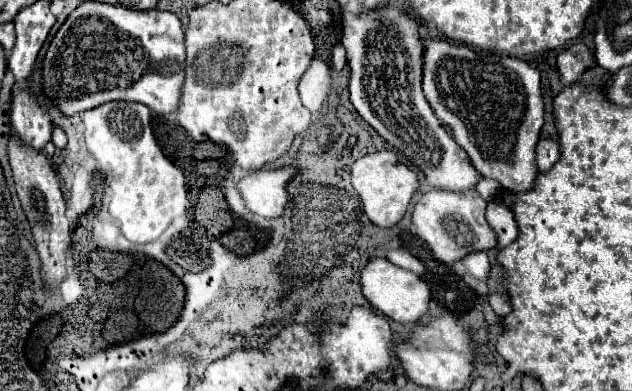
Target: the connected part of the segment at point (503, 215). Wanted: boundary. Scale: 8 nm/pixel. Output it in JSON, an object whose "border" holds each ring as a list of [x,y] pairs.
{"border":[[[490,201],[488,209],[486,209],[486,219],[498,235],[498,249],[502,249],[502,247],[510,245],[512,241],[516,241],[518,223],[516,223],[514,215],[508,209],[496,207],[496,201]]]}

